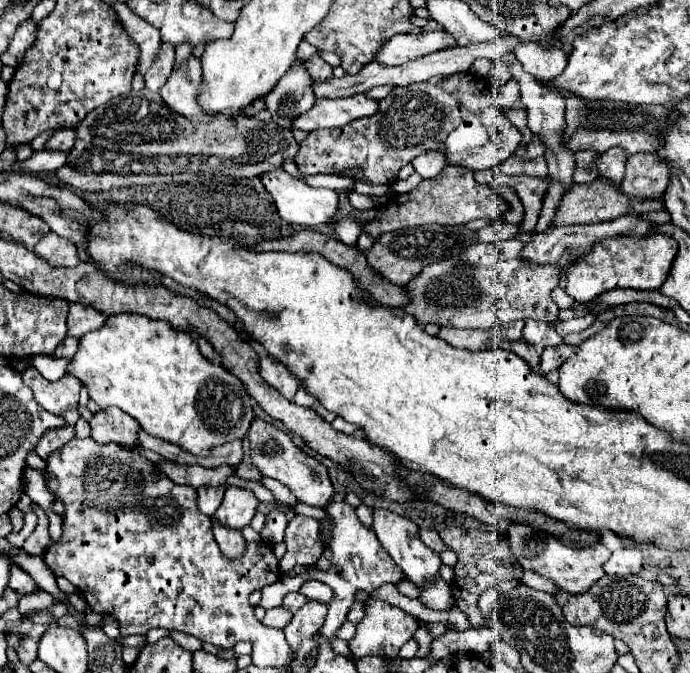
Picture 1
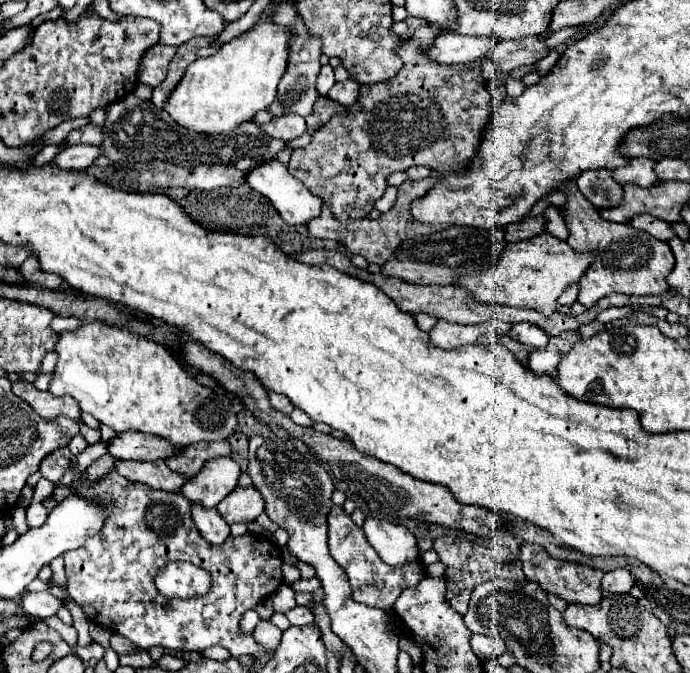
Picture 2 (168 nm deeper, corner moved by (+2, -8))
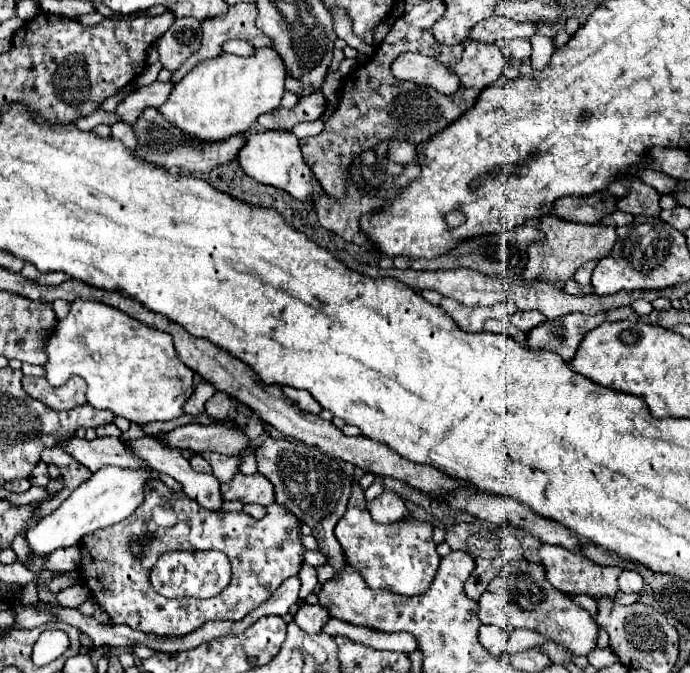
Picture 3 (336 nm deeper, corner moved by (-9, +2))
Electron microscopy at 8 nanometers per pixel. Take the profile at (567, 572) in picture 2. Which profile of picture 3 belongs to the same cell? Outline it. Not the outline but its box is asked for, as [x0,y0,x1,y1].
[540,544,622,598]

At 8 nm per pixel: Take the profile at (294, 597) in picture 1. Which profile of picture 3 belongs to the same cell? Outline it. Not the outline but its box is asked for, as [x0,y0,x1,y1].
[294,604,330,634]

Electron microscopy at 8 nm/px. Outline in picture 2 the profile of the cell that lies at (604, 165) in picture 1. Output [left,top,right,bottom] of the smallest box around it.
[613,158,659,186]

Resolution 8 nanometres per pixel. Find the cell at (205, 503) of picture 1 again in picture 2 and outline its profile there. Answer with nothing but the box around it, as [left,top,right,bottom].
[179,456,239,508]

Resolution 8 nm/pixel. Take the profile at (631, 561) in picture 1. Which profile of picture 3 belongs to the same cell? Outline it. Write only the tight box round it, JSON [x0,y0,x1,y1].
[618,570,644,592]

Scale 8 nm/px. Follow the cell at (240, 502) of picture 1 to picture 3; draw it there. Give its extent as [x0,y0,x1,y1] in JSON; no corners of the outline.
[222,474,274,506]

